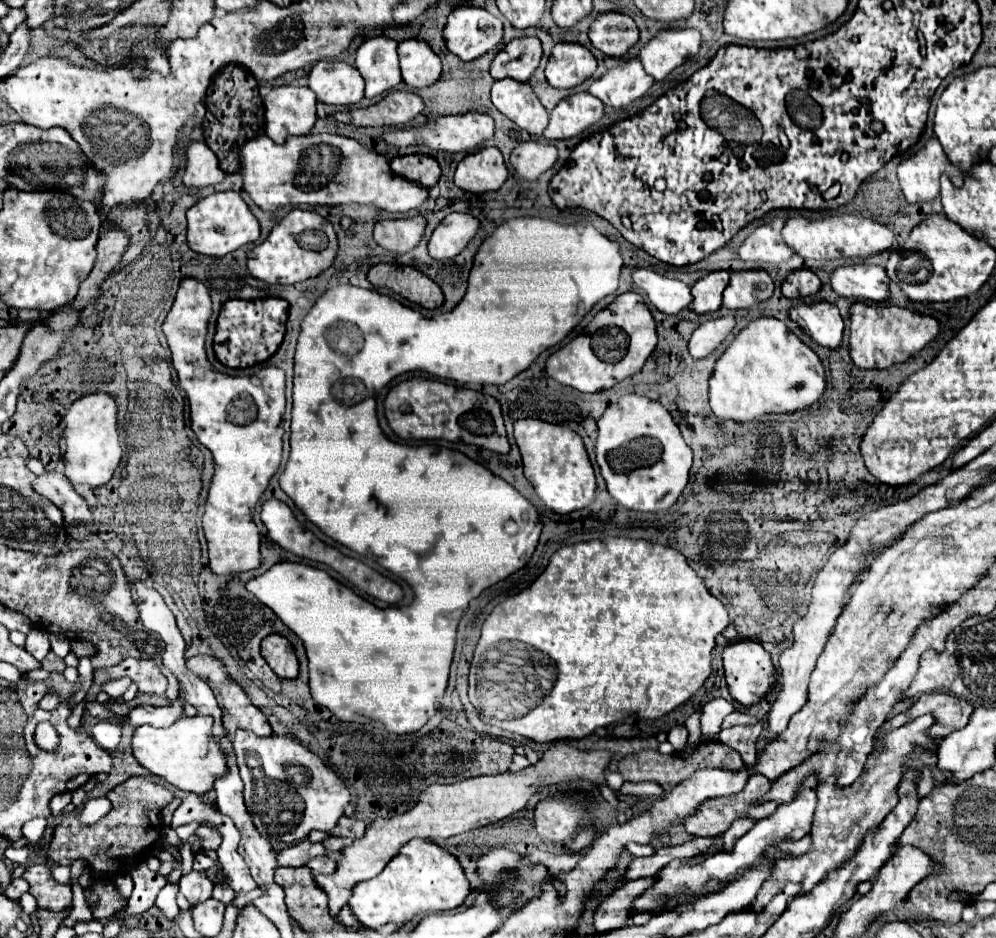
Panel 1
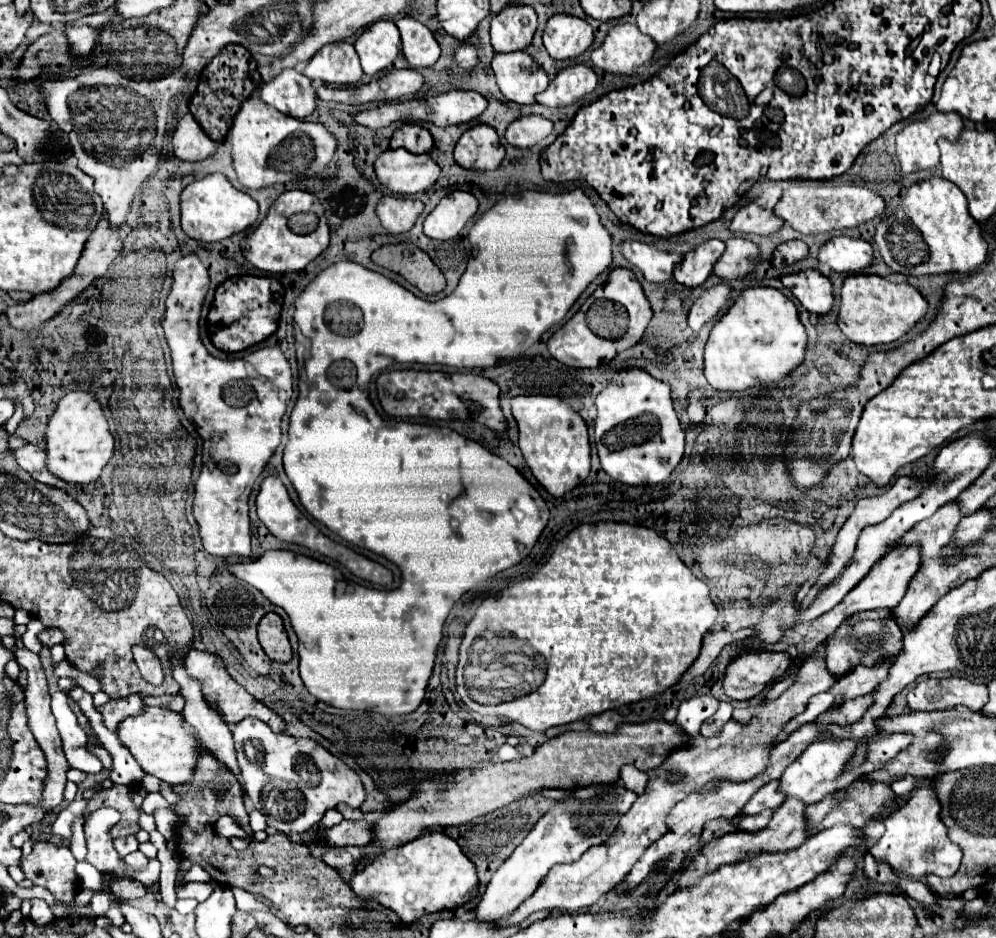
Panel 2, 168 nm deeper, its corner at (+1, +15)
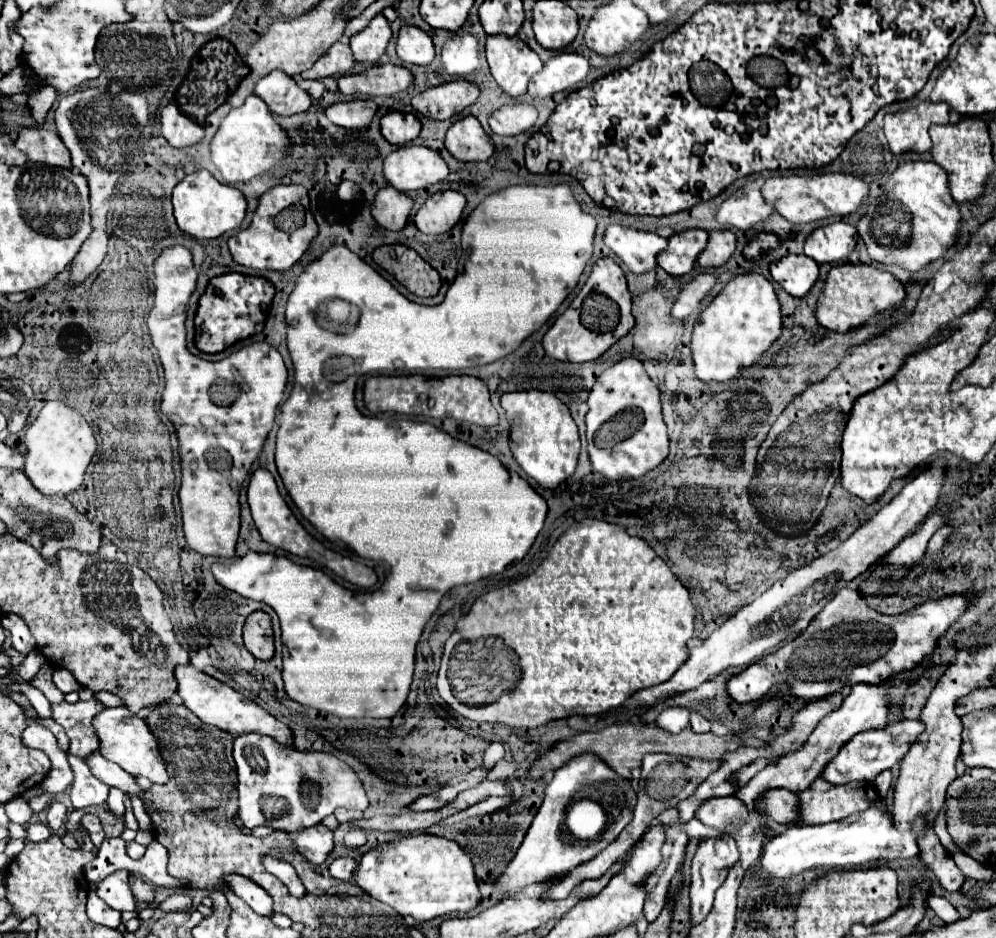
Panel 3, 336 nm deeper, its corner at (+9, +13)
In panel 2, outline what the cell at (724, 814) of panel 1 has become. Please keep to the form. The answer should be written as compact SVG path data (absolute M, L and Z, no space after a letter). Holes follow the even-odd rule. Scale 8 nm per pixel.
M770 781L770 783L764 785L762 789L758 789L758 791L752 795L752 799L744 805L742 813L756 815L756 813L760 813L762 809L776 809L778 805L782 805L784 799L780 797L780 793L776 793L776 785L778 785L778 781ZM770 787L774 789L774 793L770 793Z

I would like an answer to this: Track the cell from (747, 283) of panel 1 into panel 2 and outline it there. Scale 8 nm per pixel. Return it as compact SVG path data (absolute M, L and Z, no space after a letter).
M734 237L726 241L726 251L714 265L714 273L726 283L738 281L752 273L760 265L760 261L760 249L752 241Z

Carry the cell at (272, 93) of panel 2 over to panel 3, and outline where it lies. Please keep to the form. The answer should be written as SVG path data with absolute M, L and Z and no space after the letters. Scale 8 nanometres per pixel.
M270 71L256 83L254 93L276 115L296 115L312 107L312 97L282 71Z

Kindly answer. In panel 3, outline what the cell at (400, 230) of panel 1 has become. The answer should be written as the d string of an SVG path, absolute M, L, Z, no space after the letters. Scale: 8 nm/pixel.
M388 185L376 193L372 203L372 215L380 227L388 231L400 231L408 221L412 205L414 203L406 193L396 191L392 185Z

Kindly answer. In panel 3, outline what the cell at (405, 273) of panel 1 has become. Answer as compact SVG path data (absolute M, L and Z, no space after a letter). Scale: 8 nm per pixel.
M382 245L374 251L374 261L386 269L398 283L418 297L434 297L440 289L438 271L426 263L414 249L404 245Z

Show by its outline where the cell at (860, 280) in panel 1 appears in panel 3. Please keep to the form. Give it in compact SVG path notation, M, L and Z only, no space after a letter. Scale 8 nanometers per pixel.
M830 223L816 227L808 237L806 237L806 253L812 257L816 263L844 263L848 255L854 251L858 241L856 227L848 223Z

